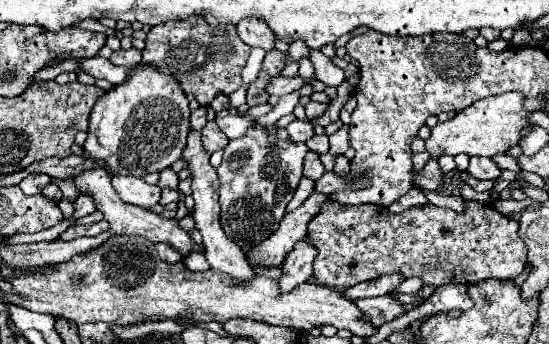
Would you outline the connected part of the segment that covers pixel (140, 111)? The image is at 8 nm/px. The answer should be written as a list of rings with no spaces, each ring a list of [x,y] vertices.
[[[141,61],[129,69],[127,81],[113,85],[97,99],[91,117],[89,133],[83,145],[85,157],[103,159],[113,173],[135,175],[159,173],[181,157],[189,133],[189,101],[171,75],[161,75],[155,67],[145,67]]]

